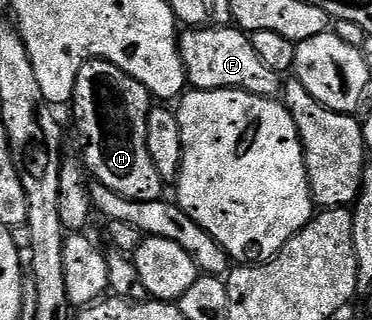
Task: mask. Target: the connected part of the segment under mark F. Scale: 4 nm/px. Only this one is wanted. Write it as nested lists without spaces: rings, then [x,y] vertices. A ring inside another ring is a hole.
[[[233,25],[187,29],[181,35],[178,51],[182,53],[187,83],[195,90],[247,90],[256,96],[272,98],[283,89],[284,82],[279,74],[256,56],[250,34]]]

